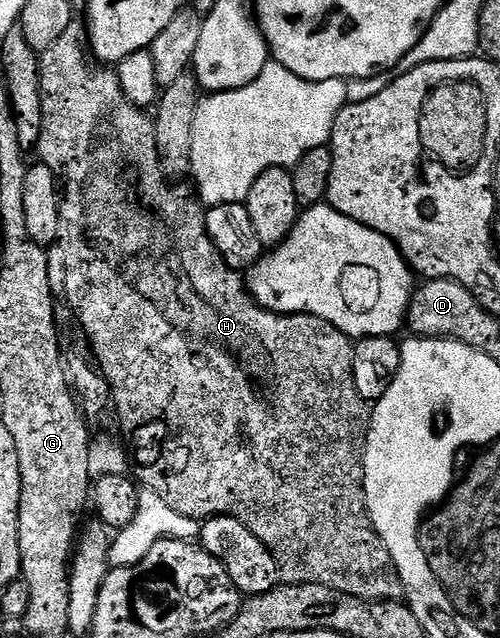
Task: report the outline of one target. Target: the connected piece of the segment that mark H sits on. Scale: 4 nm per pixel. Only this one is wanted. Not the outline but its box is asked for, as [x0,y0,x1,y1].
[35,19,404,601]

